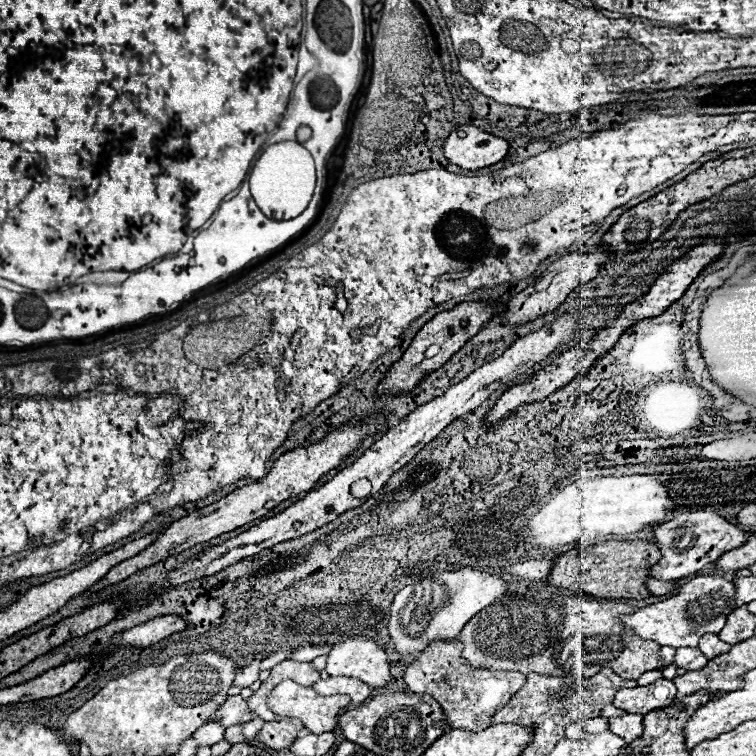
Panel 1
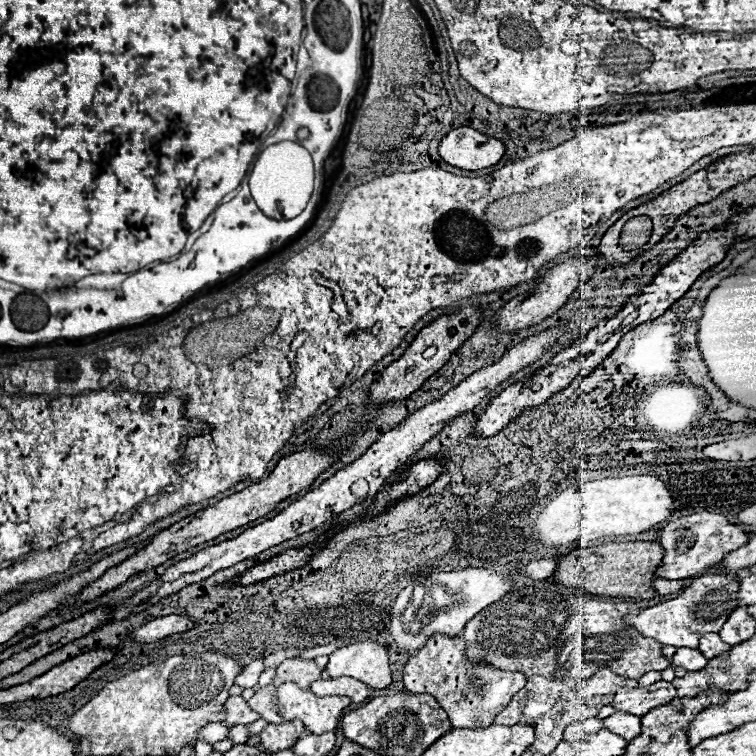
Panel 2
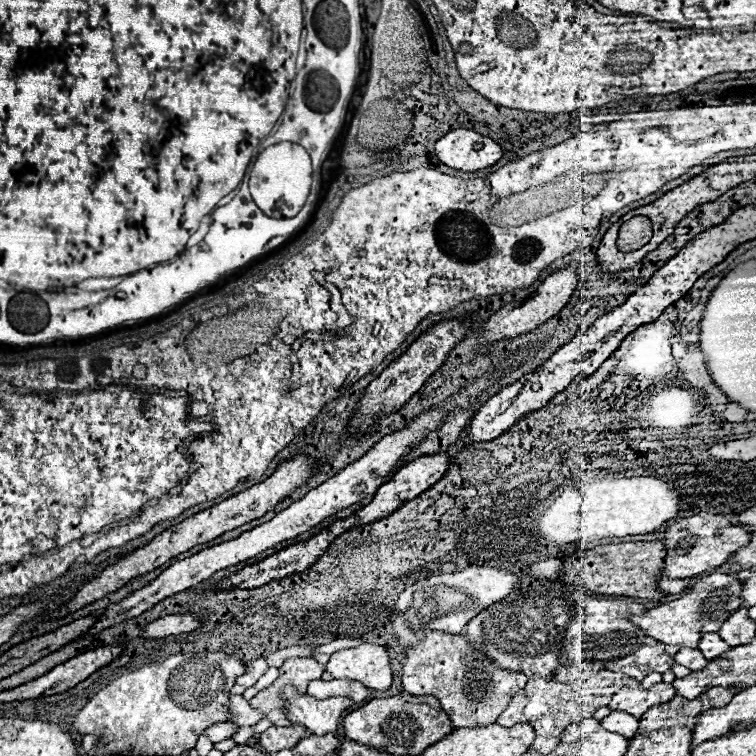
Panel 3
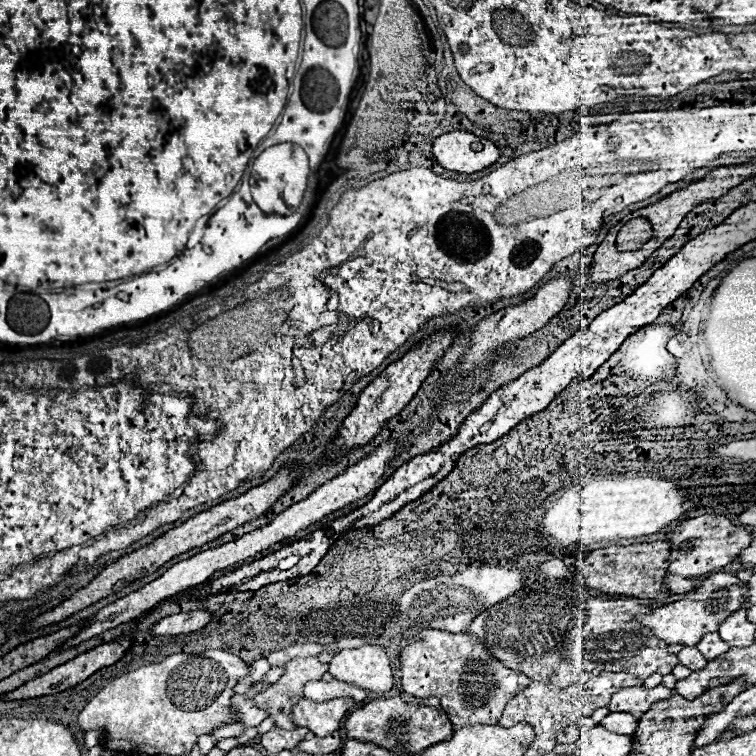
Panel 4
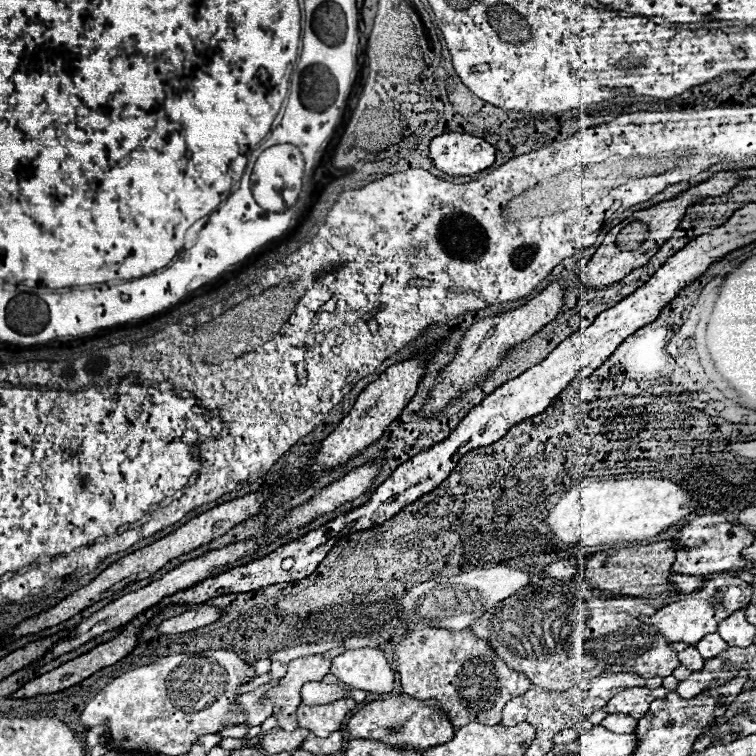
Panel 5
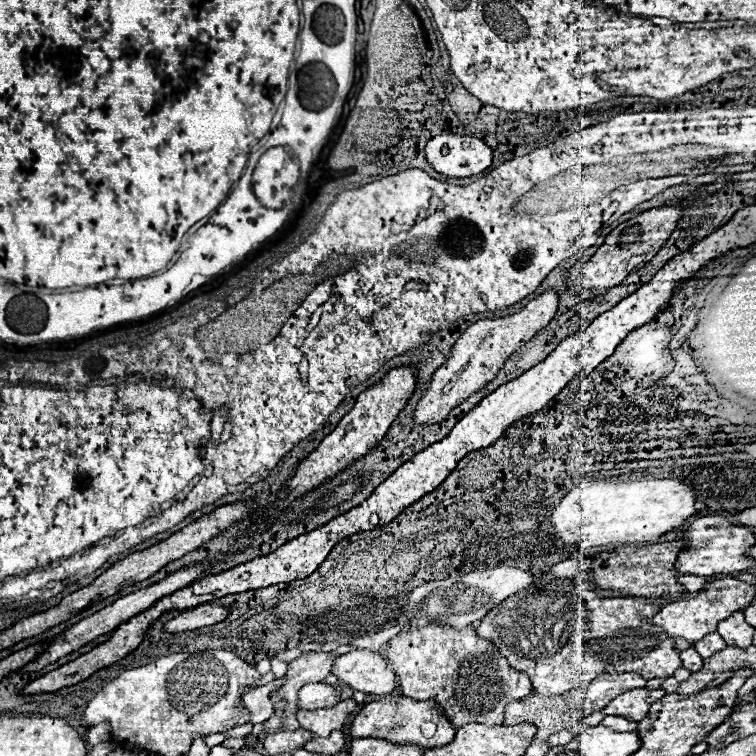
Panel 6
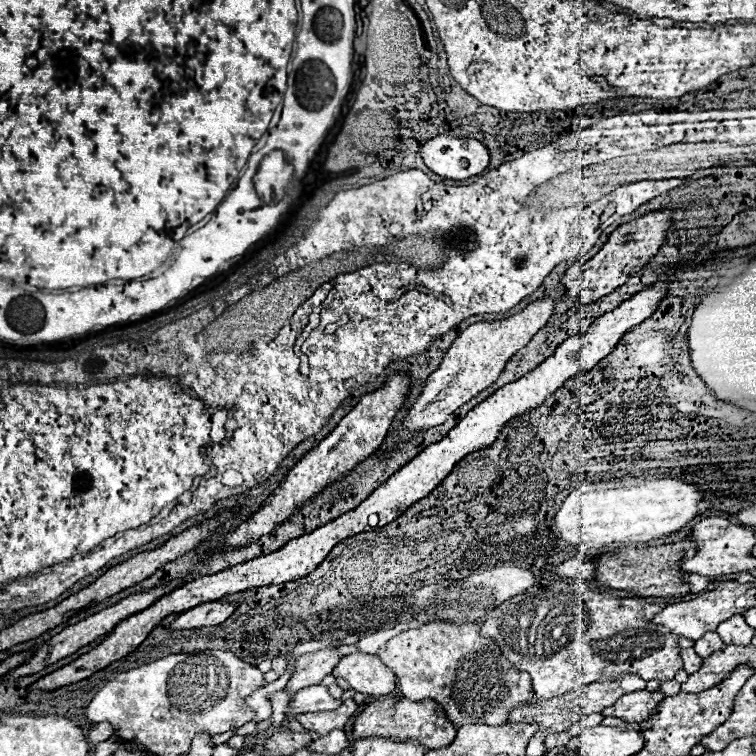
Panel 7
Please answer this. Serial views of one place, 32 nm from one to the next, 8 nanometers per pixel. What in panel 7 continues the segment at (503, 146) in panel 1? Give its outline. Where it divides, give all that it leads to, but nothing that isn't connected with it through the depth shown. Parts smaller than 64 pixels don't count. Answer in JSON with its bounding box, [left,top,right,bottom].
[422,136,490,180]

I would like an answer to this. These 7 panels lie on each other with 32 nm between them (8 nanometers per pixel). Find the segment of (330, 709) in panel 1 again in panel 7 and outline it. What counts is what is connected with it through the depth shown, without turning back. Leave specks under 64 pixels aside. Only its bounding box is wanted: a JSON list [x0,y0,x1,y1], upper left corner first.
[296,700,358,736]

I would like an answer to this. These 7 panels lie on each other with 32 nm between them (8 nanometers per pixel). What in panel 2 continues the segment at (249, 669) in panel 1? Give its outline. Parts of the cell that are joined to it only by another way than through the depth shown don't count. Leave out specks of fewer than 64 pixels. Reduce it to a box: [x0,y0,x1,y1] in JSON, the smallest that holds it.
[236,660,264,688]

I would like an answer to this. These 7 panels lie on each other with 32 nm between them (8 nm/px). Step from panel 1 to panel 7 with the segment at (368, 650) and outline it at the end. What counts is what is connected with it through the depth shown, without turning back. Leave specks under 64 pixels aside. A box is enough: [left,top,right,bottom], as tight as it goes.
[332,654,396,696]

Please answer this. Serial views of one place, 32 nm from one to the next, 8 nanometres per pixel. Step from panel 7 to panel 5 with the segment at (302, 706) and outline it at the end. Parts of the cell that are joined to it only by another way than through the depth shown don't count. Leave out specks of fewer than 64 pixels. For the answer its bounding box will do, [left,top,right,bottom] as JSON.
[302,682,366,704]

